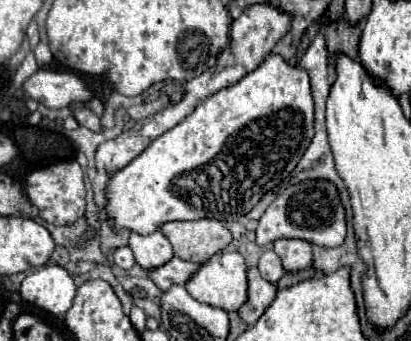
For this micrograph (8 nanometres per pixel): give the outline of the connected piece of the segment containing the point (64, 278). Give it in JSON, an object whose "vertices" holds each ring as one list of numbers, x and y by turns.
{"vertices":[[45,264,39,270,31,272,21,284,21,298,29,304,37,304,39,308,59,316,65,314,73,298,77,294,77,286,71,274,59,264]]}

